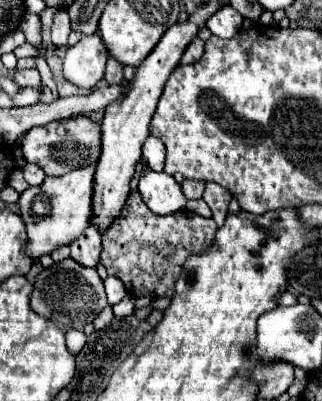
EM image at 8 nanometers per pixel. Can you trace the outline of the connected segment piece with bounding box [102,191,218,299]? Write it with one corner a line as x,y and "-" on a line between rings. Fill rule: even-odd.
132,191
124,205
124,213
102,233
102,263
108,275
118,277
134,297
172,297
174,283
186,257
204,251
212,243
216,229
218,225
212,217
200,217
192,211
156,215
146,207
140,193

